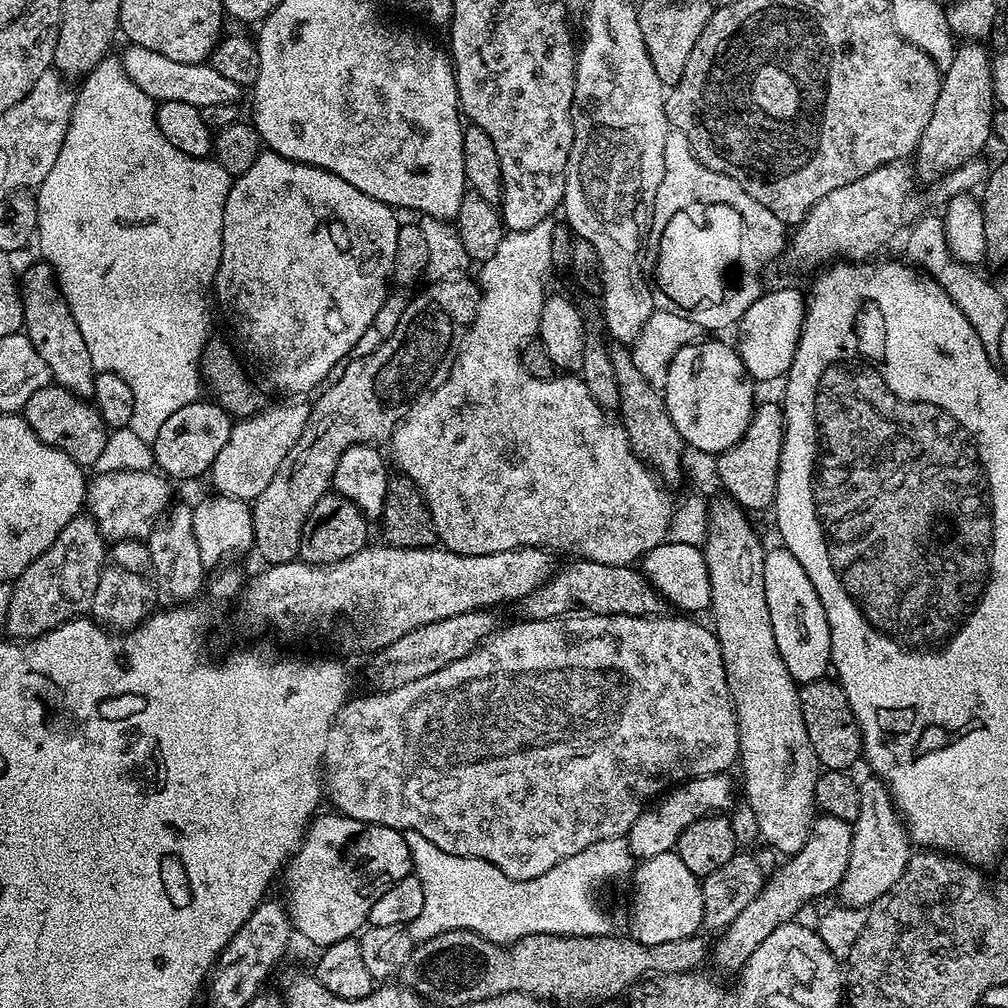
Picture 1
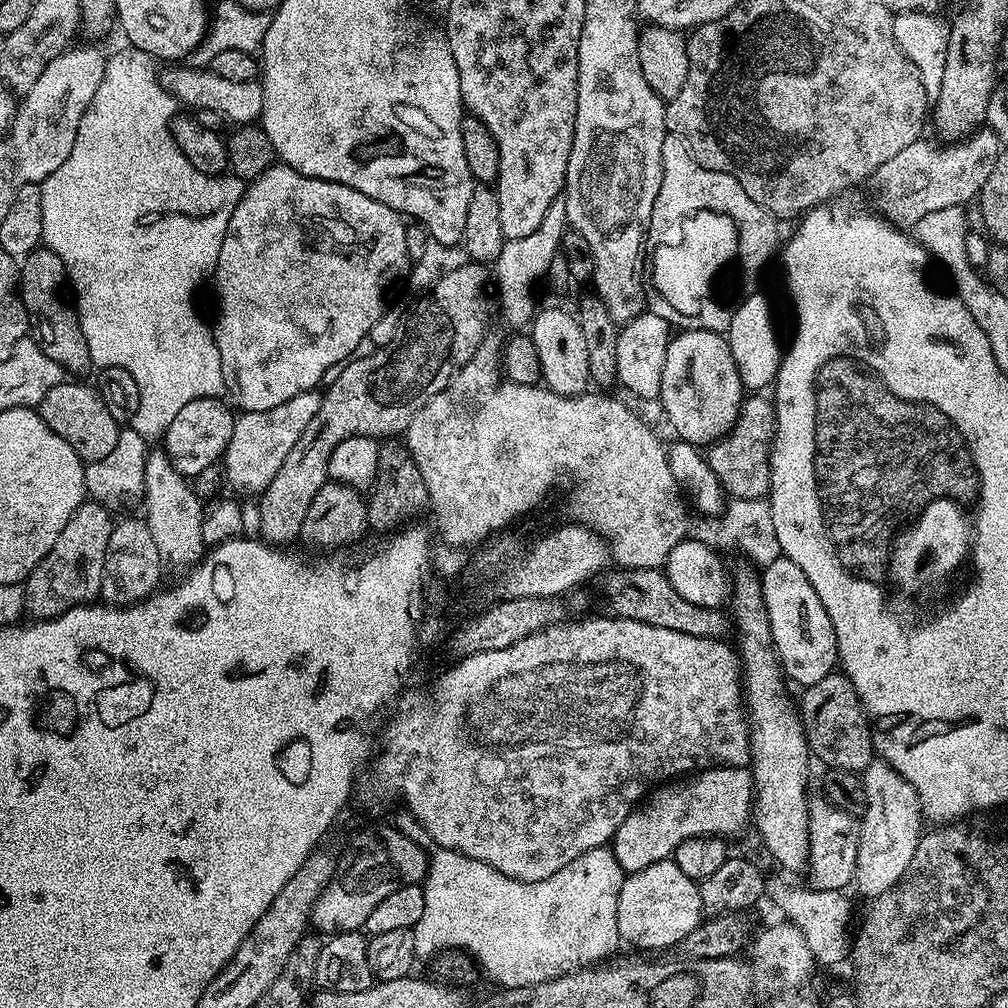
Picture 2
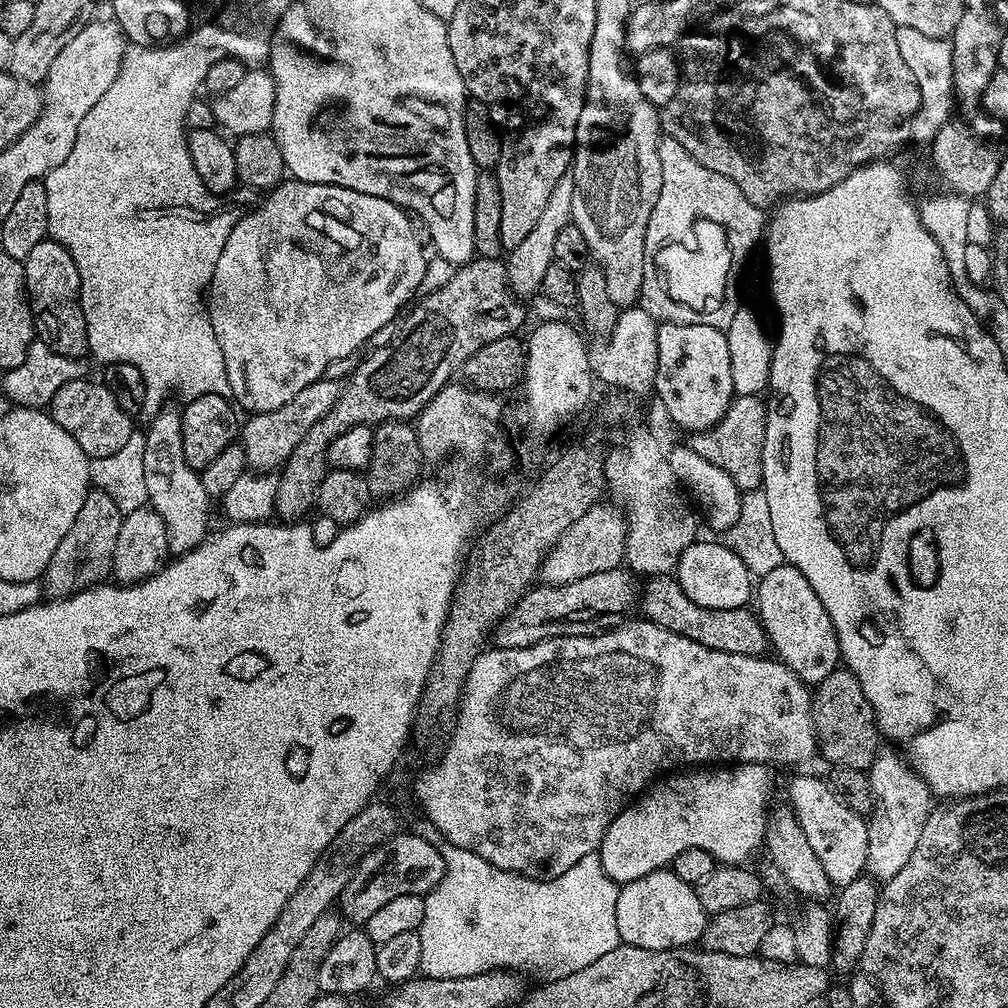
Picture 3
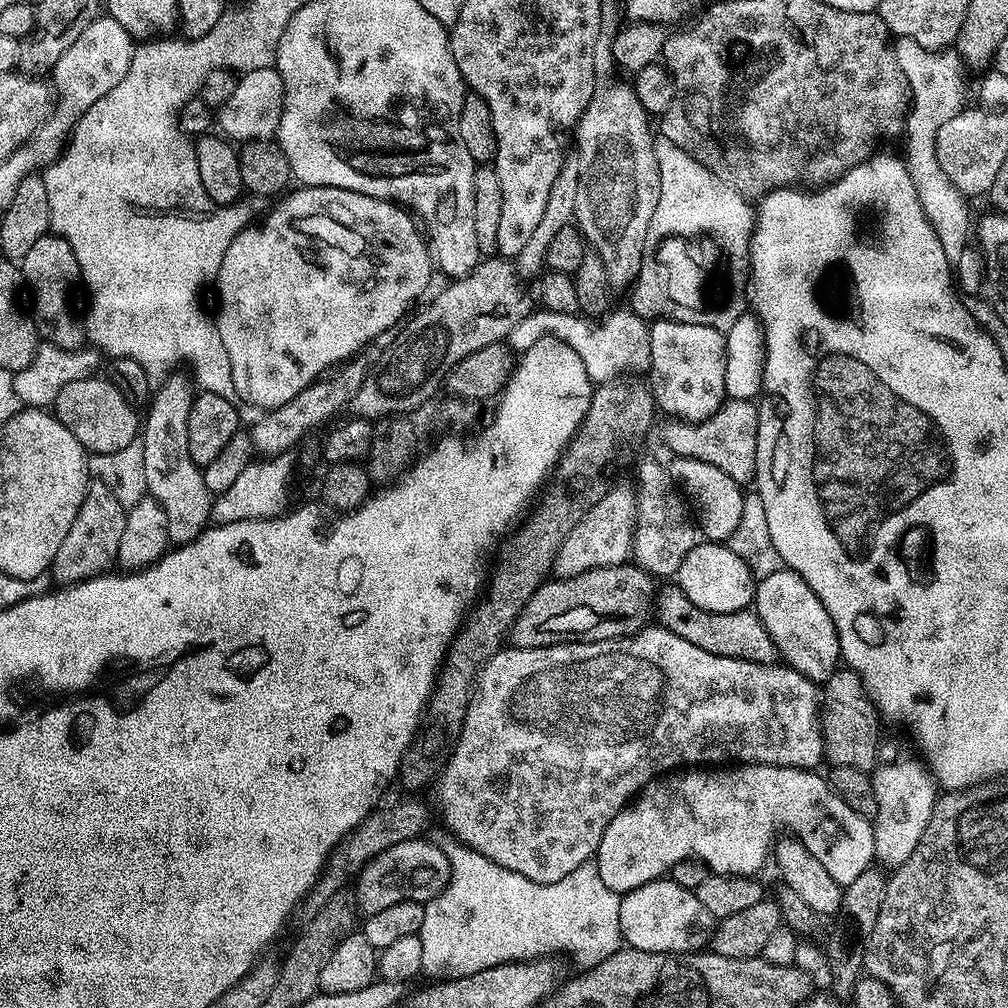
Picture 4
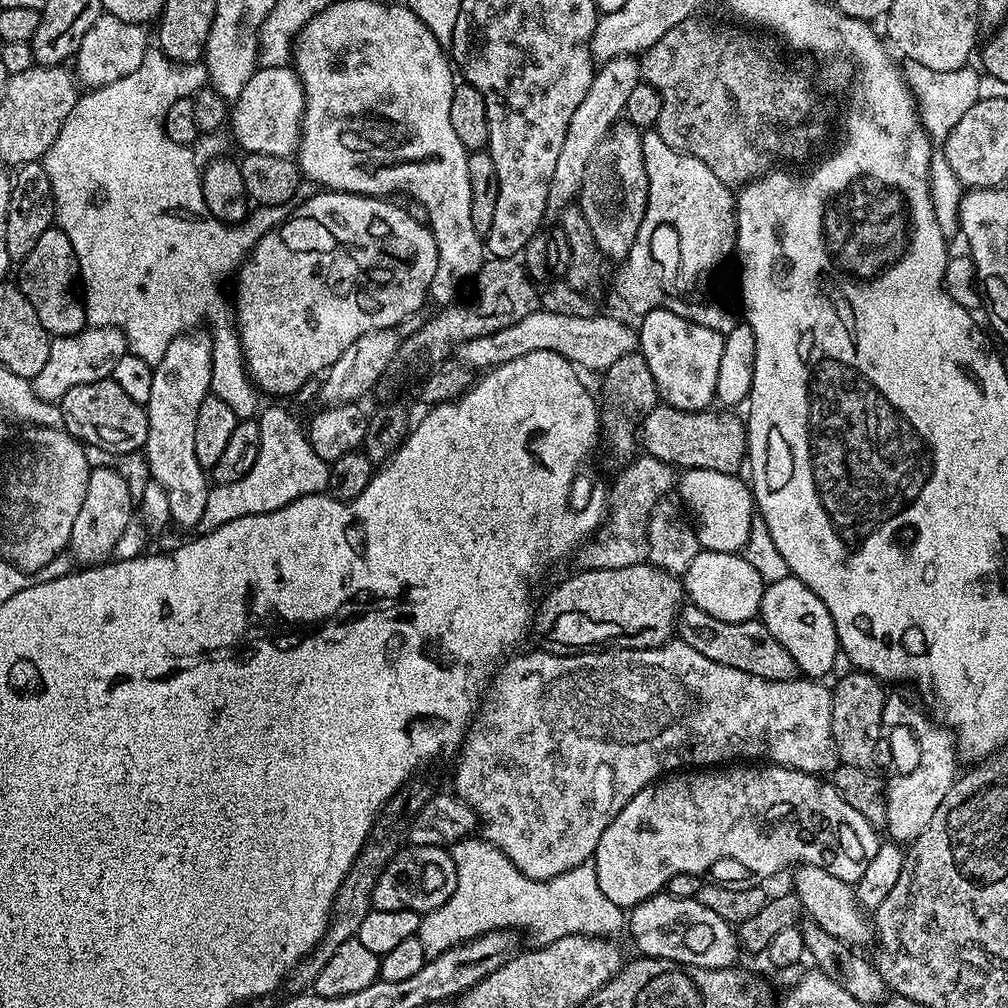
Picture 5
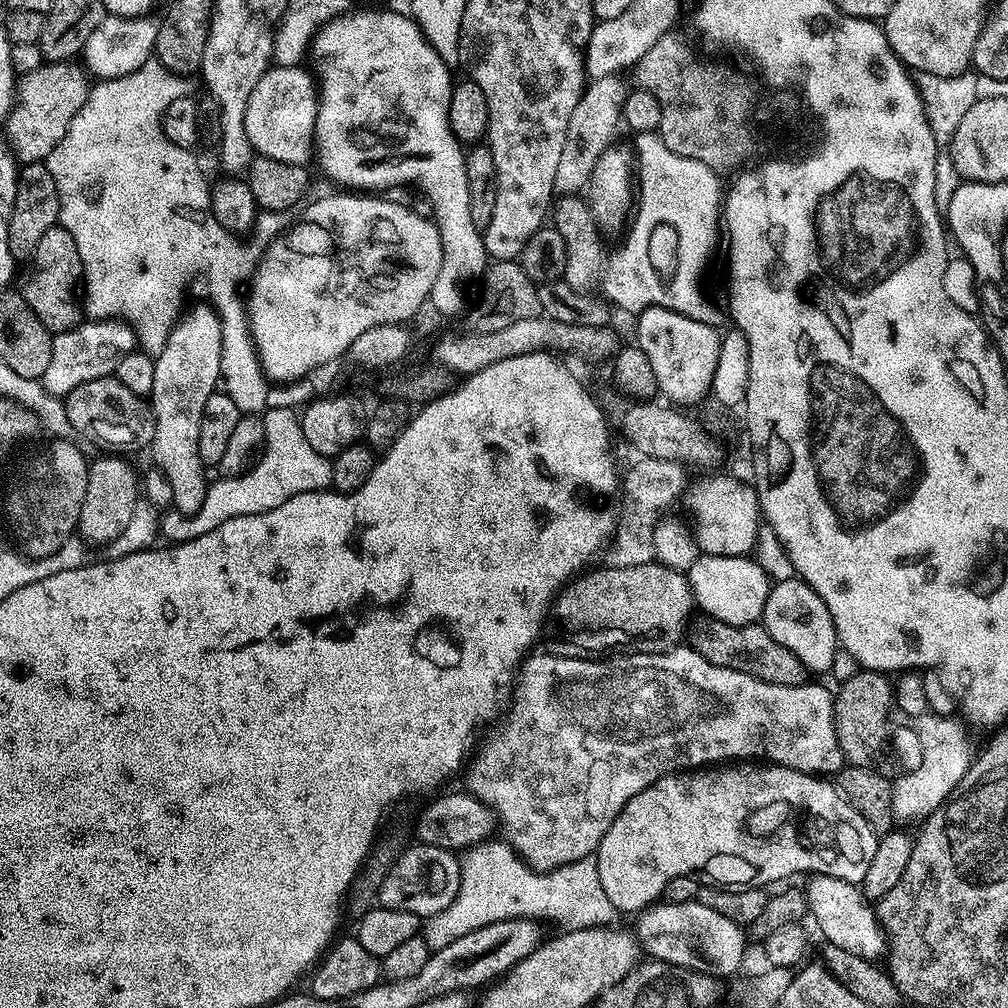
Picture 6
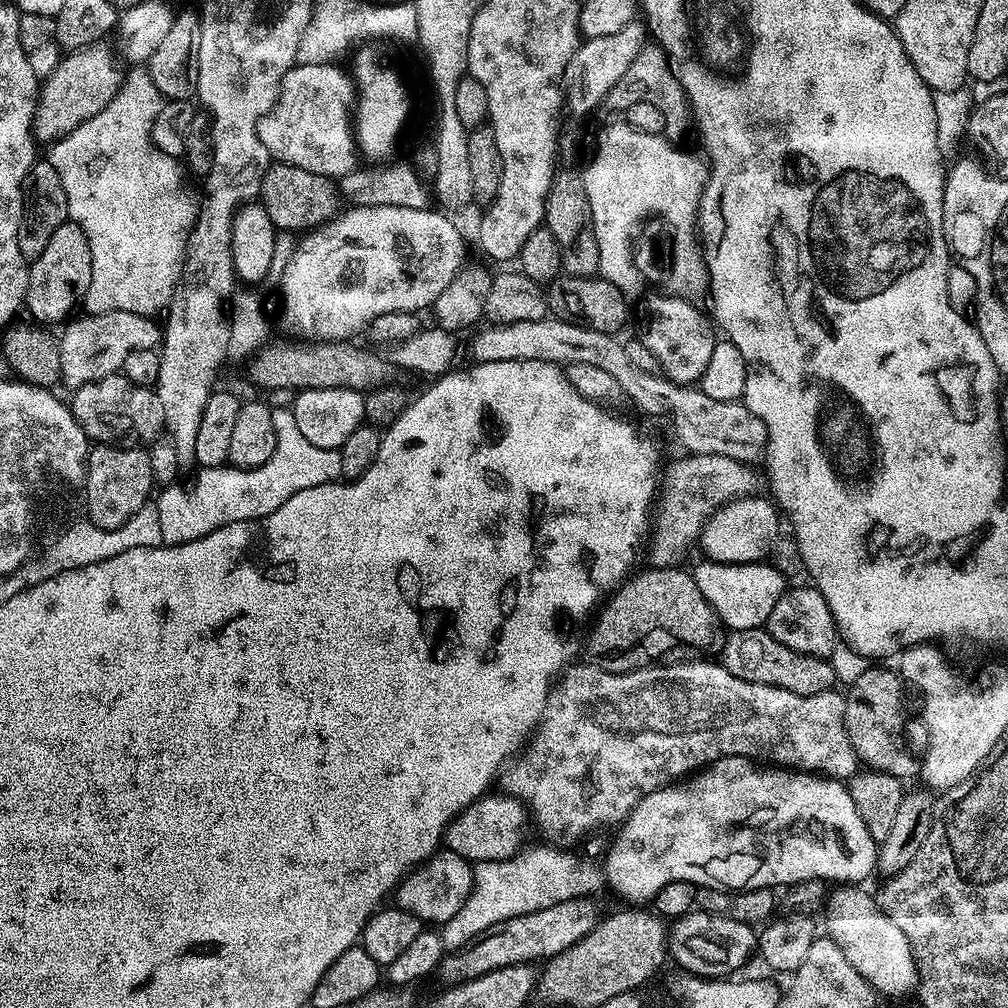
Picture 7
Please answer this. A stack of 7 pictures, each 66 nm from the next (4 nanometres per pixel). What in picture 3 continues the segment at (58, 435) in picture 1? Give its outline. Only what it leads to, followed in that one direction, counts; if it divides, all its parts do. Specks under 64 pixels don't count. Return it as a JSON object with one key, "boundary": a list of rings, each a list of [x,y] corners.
{"boundary":[[[91,378],[66,382],[58,394],[54,394],[50,405],[50,415],[66,434],[70,434],[82,446],[84,453],[91,459],[106,458],[118,452],[129,441],[134,425],[133,417],[122,406],[118,406],[118,398],[102,382],[96,384]]]}

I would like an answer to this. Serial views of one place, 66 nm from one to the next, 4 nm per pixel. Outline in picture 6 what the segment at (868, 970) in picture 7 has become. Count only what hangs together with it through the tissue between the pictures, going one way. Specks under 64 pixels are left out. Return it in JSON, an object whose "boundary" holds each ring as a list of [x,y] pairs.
{"boundary":[[[813,875],[809,880],[812,881],[806,884],[808,910],[811,919],[816,919],[821,934],[829,940],[828,944],[862,959],[879,961],[886,952],[886,937],[876,918],[873,905],[864,899],[863,891],[857,885],[847,884],[833,876]]]}

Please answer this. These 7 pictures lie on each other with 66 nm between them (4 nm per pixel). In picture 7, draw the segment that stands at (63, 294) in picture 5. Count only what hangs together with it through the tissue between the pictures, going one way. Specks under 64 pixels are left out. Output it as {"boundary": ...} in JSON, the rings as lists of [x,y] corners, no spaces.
{"boundary":[[[71,222],[58,226],[58,230],[50,234],[50,242],[46,242],[42,254],[38,254],[38,258],[28,265],[24,308],[32,315],[29,317],[41,326],[63,325],[83,301],[90,286],[91,273],[90,246],[86,242],[86,234],[82,234],[80,227]]]}

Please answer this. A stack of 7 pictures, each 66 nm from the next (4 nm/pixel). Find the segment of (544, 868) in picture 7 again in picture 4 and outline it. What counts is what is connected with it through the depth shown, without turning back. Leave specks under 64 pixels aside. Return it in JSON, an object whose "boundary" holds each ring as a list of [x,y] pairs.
{"boundary":[[[447,830],[434,832],[430,836],[431,843],[438,845],[442,854],[446,854],[450,878],[442,894],[424,905],[424,917],[418,935],[422,942],[422,966],[425,973],[436,976],[439,972],[448,972],[444,974],[469,976],[478,970],[486,970],[499,964],[538,960],[551,957],[551,952],[568,951],[574,952],[584,966],[591,966],[601,964],[606,958],[610,958],[610,954],[620,951],[622,896],[621,893],[610,890],[606,882],[602,882],[602,874],[598,874],[595,862],[578,866],[578,870],[566,874],[566,878],[561,878],[559,882],[539,884],[530,882],[530,878],[522,878],[522,874],[514,874],[514,870],[498,866],[498,862],[466,846]]]}

